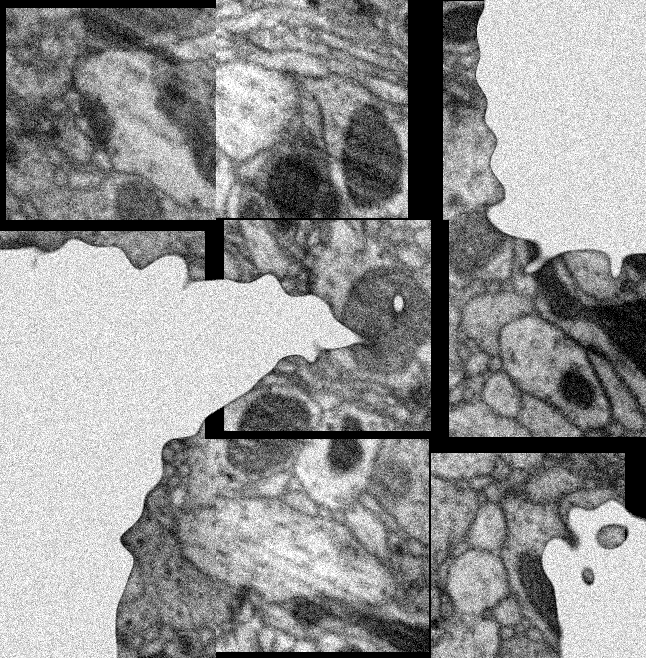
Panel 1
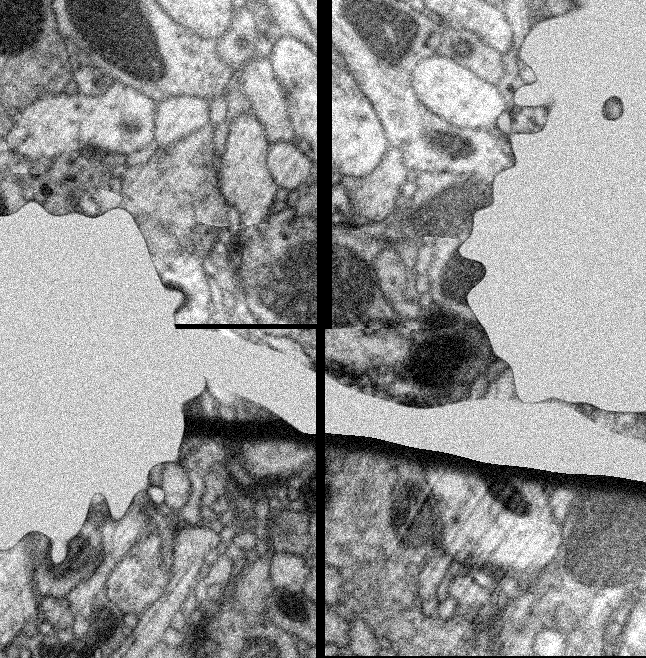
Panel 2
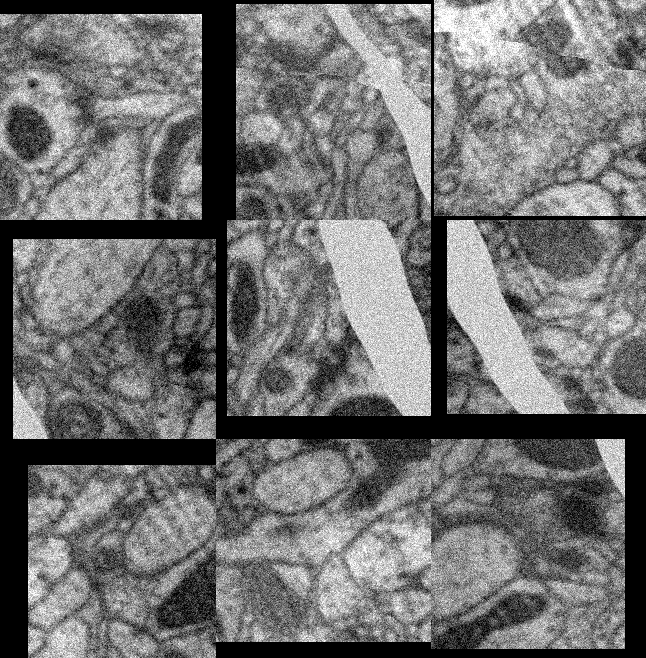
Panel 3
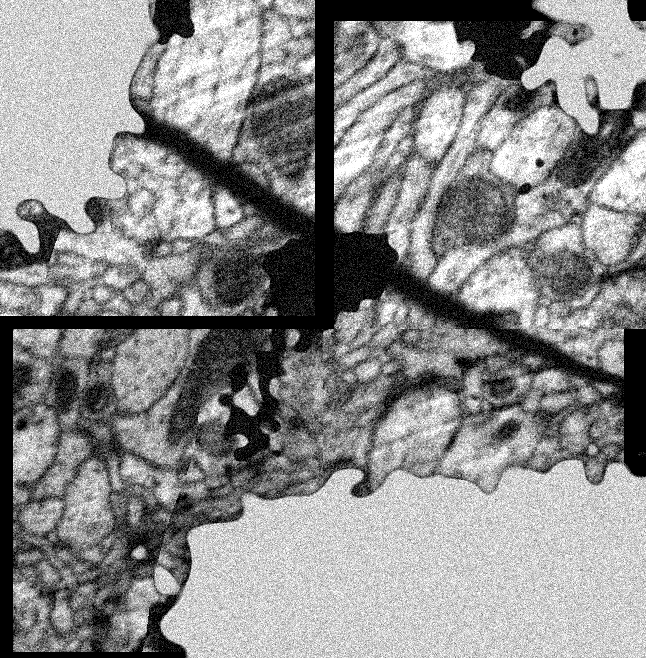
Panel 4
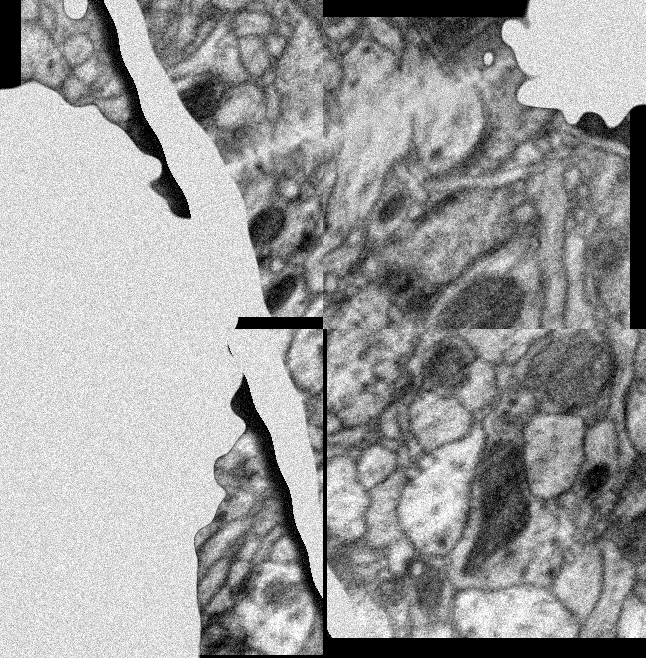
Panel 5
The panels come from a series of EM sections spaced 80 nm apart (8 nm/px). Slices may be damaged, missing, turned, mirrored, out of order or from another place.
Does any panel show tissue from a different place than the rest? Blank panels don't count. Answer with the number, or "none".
none

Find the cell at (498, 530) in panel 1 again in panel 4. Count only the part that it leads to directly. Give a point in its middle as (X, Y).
(165, 483)

